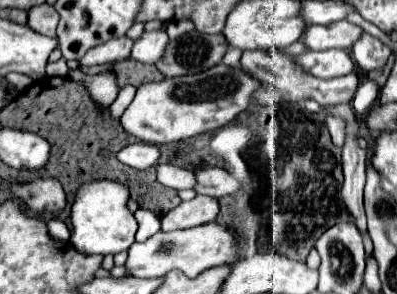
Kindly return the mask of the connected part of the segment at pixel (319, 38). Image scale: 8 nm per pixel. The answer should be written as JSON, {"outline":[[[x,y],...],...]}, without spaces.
{"outline":[[[337,21],[329,25],[311,25],[305,29],[305,35],[301,41],[307,45],[307,49],[323,51],[323,49],[349,49],[351,43],[355,43],[361,35],[361,27],[353,25],[349,21]]]}

